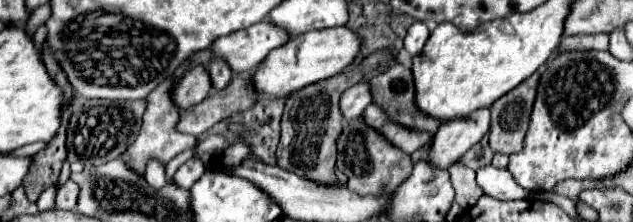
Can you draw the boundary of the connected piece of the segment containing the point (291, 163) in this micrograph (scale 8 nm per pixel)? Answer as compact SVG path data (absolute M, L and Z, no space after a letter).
M376 51L372 55L368 55L360 67L354 67L346 73L334 75L330 79L318 81L314 85L308 85L300 91L294 91L288 95L286 99L286 109L282 115L282 137L280 137L280 145L278 145L278 167L292 171L296 175L306 177L308 181L316 181L320 185L326 187L334 187L340 185L336 175L334 175L334 165L336 165L336 153L338 153L338 137L342 133L342 121L344 117L340 115L340 95L360 83L364 79L366 71L374 71L378 67L390 65L394 61L394 57L388 51Z

